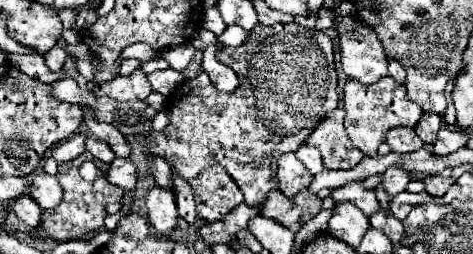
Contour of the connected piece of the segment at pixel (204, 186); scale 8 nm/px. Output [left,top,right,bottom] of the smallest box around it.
[189,166,243,222]

